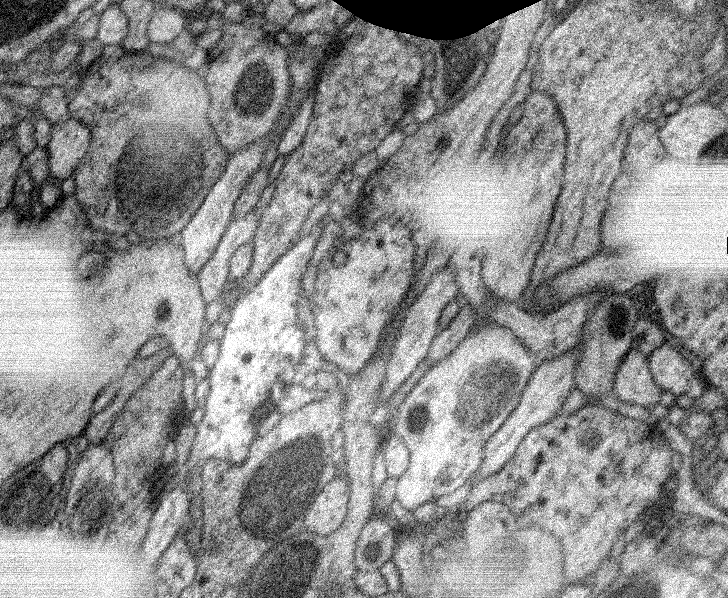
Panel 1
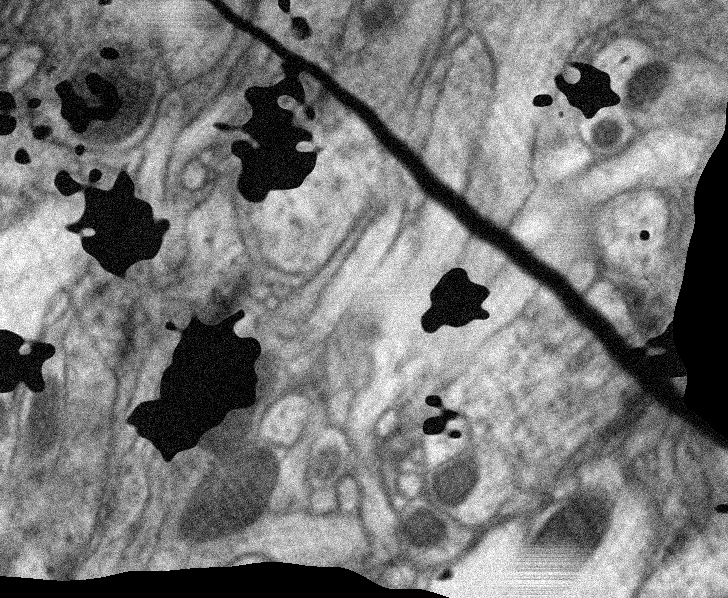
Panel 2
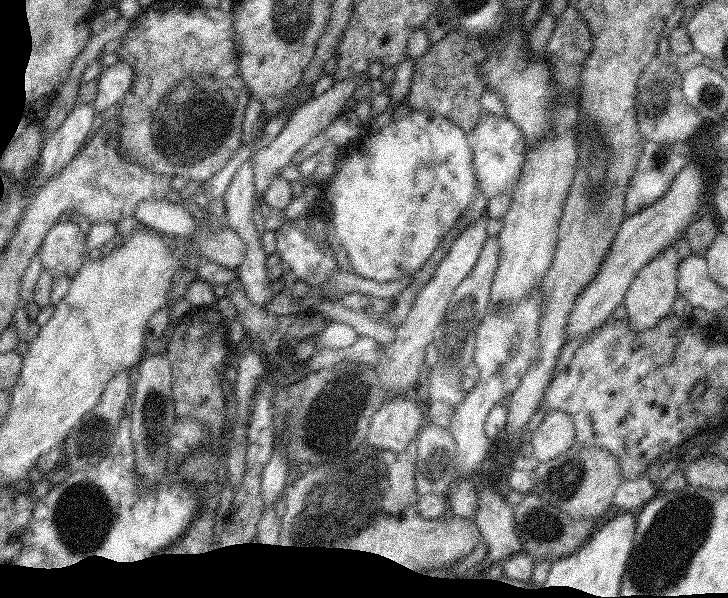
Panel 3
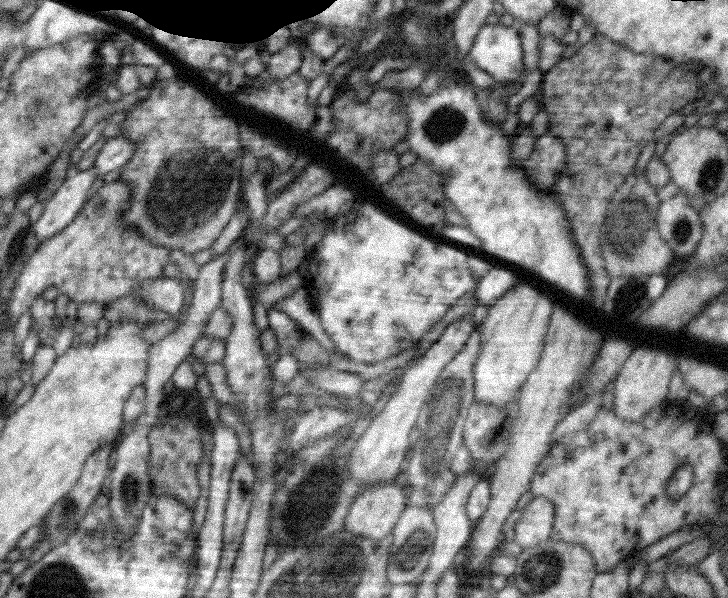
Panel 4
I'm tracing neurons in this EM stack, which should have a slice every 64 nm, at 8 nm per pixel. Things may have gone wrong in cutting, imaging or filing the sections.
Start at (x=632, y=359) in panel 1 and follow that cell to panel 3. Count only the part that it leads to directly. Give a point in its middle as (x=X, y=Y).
(x=695, y=286)

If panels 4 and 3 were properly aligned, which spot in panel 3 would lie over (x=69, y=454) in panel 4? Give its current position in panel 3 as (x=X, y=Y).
(x=90, y=373)

